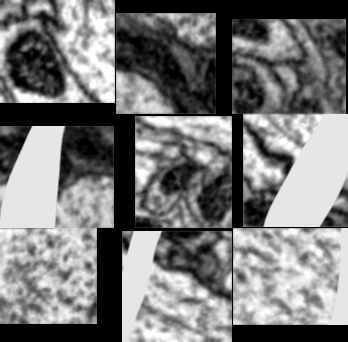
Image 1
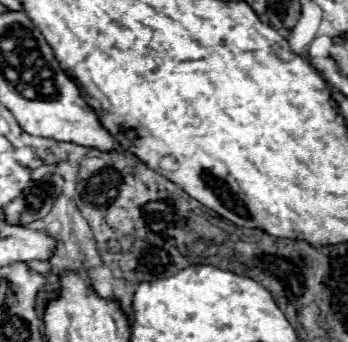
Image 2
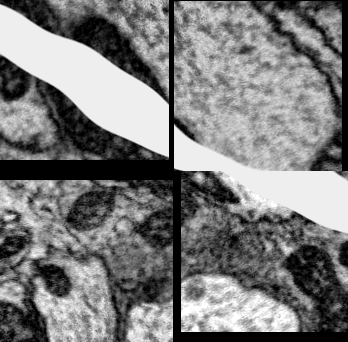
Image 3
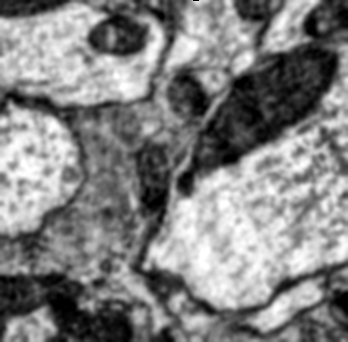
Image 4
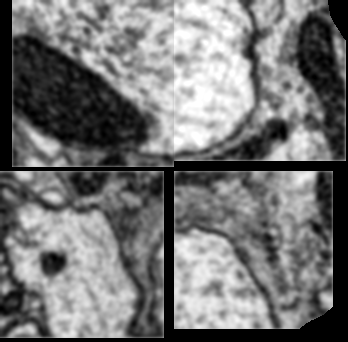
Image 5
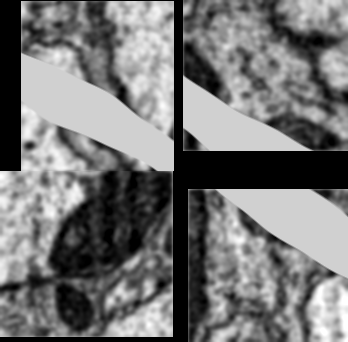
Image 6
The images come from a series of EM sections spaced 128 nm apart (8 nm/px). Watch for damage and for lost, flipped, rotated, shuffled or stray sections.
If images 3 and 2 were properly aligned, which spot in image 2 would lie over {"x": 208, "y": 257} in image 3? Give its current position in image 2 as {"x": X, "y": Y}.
{"x": 202, "y": 247}

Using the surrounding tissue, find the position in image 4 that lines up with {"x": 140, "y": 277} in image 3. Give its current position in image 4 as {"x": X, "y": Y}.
{"x": 99, "y": 136}

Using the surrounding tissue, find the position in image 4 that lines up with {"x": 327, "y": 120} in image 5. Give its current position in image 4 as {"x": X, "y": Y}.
{"x": 141, "y": 319}

